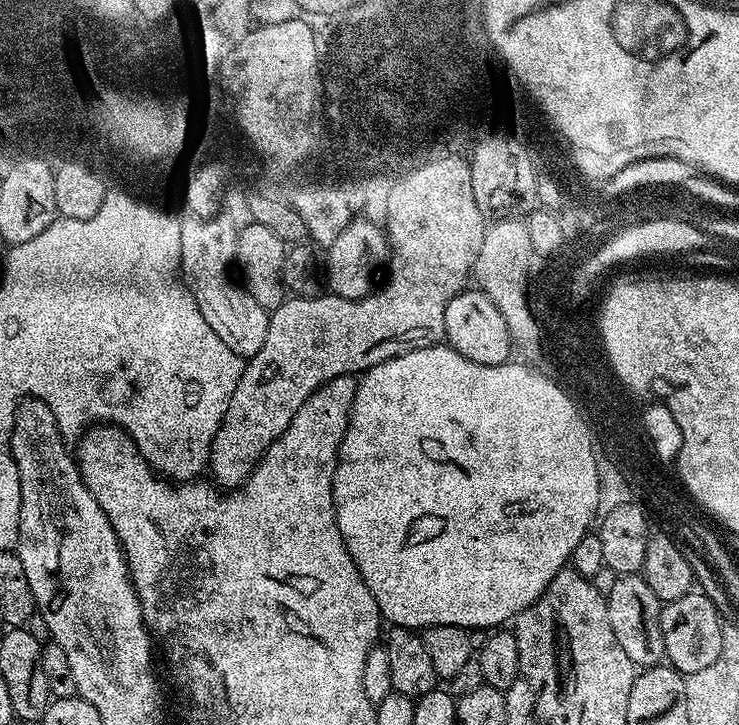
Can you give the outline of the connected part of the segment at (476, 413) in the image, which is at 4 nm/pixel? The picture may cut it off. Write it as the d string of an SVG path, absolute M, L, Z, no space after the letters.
M433 346L430 348L416 348L406 356L395 356L386 363L369 368L367 372L359 377L356 397L352 413L348 416L348 429L344 435L344 442L340 446L340 452L336 456L336 476L332 479L332 497L336 507L336 521L338 530L346 542L346 550L358 566L362 574L362 582L374 594L374 602L378 602L383 619L391 622L398 628L410 628L423 630L430 626L458 626L475 630L492 630L497 627L496 620L511 621L517 612L526 610L529 604L535 604L537 596L544 592L546 586L550 586L553 575L560 571L561 567L569 563L568 555L576 548L576 540L584 536L584 532L593 531L594 513L588 504L596 504L596 472L588 472L588 436L579 432L579 425L572 424L572 408L564 408L564 395L561 391L548 392L548 384L540 384L540 376L524 376L524 368L506 368L503 364L498 366L482 366L471 364L466 358L456 354L456 351L447 346Z

